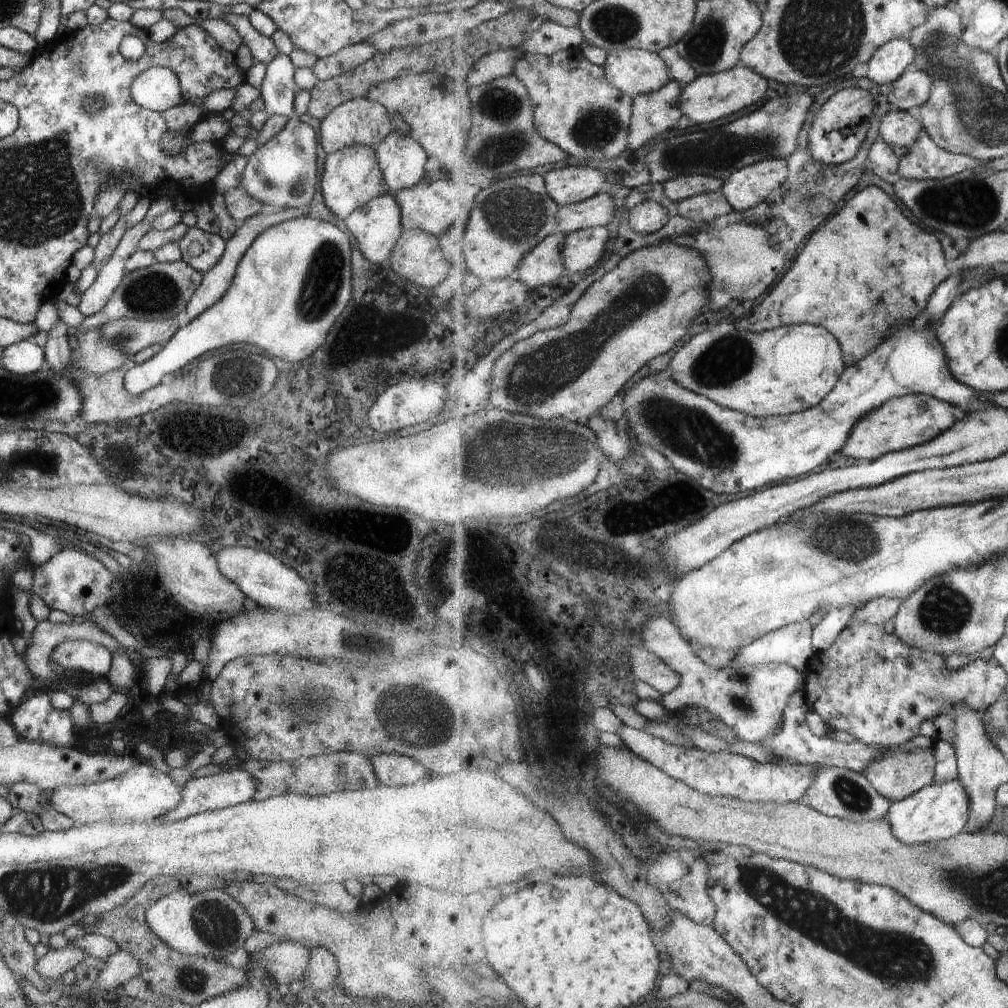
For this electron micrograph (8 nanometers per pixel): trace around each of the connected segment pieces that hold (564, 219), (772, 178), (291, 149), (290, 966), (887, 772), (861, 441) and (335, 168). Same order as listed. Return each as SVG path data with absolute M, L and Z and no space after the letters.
M606 191L580 203L560 206L557 231L570 234L589 227L609 226L616 202Z
M767 159L734 172L724 181L721 192L735 211L748 211L783 187L789 175L785 159Z
M288 118L283 128L261 143L247 159L240 176L243 192L262 202L264 211L272 206L305 208L315 192L315 134L307 123Z
M281 939L281 942L248 954L249 961L259 961L277 984L301 981L309 964L310 949L303 944Z
M913 746L913 750L905 750L903 747L893 747L887 749L885 755L873 761L864 774L879 794L890 801L902 801L934 783L936 756L933 754L933 749L920 749Z
M913 393L892 398L880 407L868 412L852 428L840 453L862 462L874 461L884 454L902 451L929 442L957 422L953 406L947 401L925 393Z
M351 145L329 153L324 160L321 178L319 178L324 204L338 216L344 219L354 208L365 204L373 197L389 192L382 179L373 147Z

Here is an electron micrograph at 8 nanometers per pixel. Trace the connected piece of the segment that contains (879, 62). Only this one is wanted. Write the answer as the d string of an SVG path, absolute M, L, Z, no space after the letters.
M910 38L895 39L877 50L868 62L866 77L874 83L894 83L916 62L917 48Z

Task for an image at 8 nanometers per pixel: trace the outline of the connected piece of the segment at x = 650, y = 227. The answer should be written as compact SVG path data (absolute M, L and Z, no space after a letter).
M645 200L639 203L630 214L630 227L633 232L649 234L659 232L669 222L668 210L657 201Z

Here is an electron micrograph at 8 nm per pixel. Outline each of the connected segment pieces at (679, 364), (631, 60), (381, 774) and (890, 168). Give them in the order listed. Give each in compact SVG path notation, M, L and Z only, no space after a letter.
M723 322L716 326L717 328L695 335L683 345L670 360L668 370L683 388L711 399L724 409L759 418L802 413L827 398L847 367L837 337L821 326L782 325L760 333L740 331Z
M643 49L609 53L603 67L609 82L633 98L661 90L672 80L659 53Z
M379 753L367 756L372 764L377 782L388 787L413 784L423 776L425 769L422 764L410 756L397 753Z
M879 139L869 151L869 163L872 171L885 182L894 185L899 179L901 156L898 149L887 141Z

